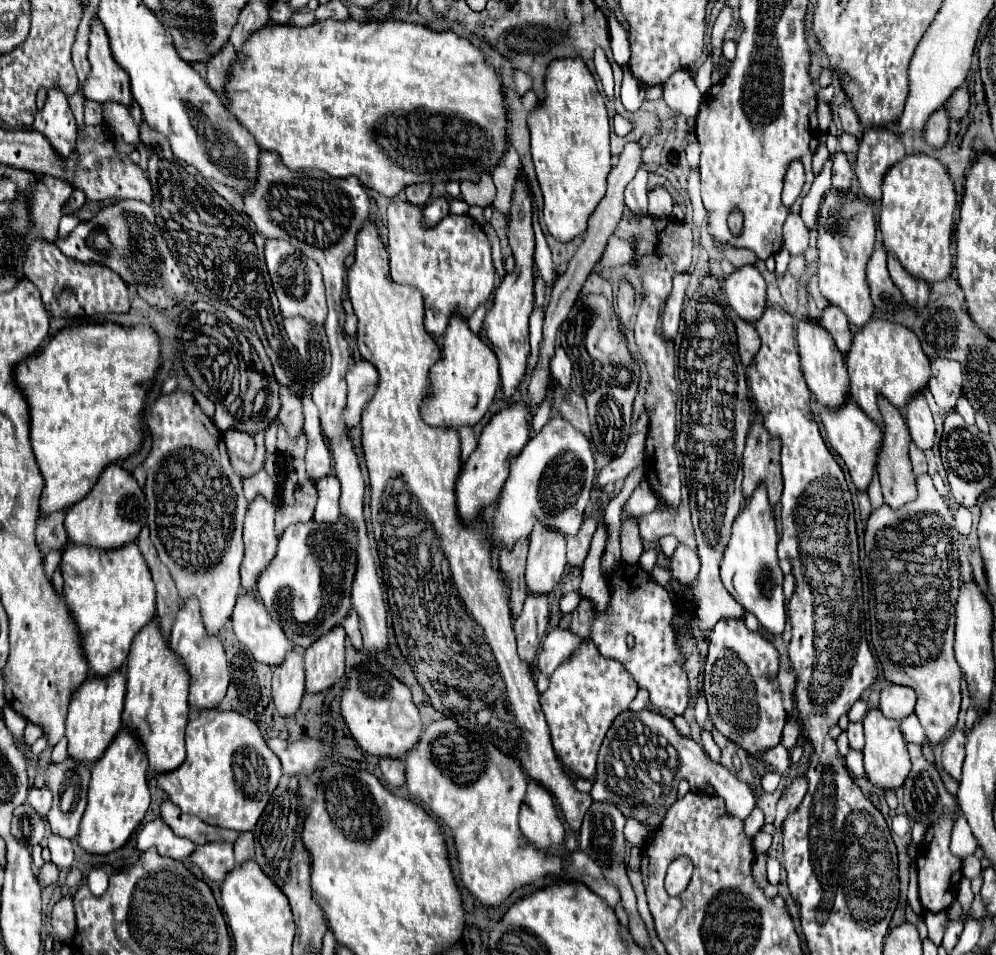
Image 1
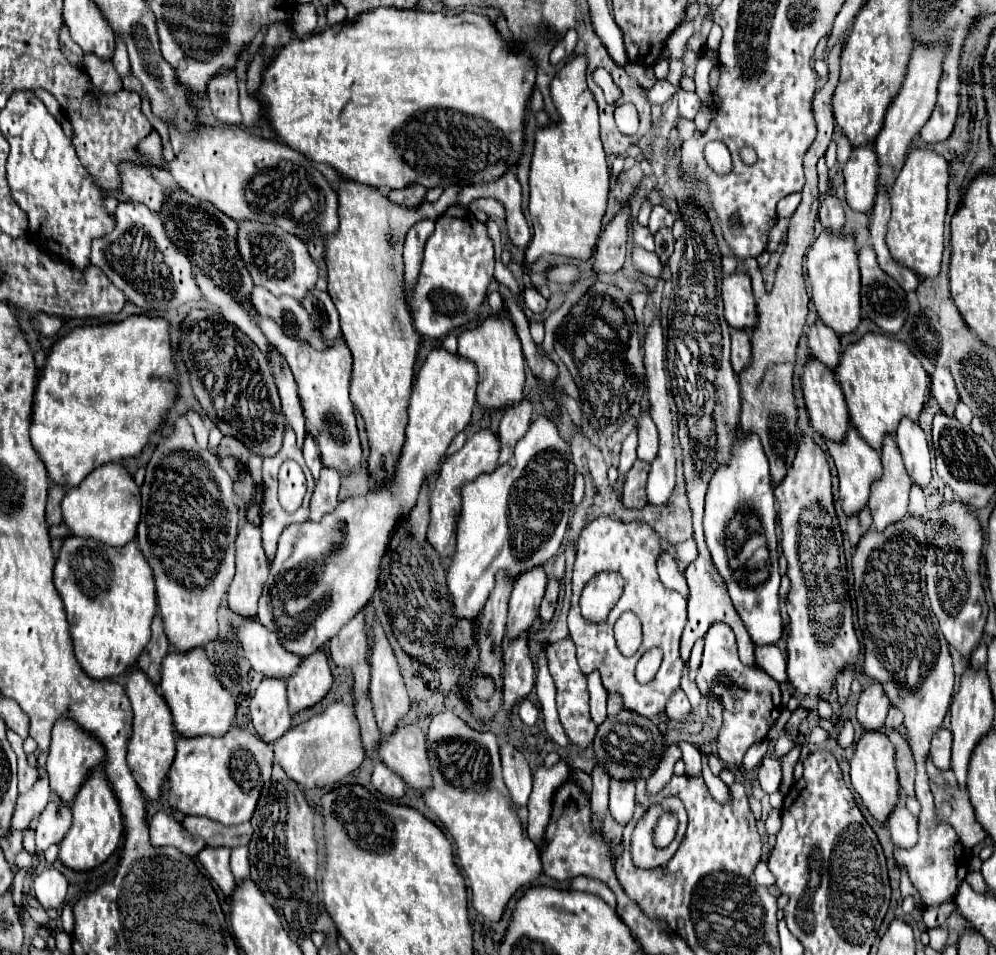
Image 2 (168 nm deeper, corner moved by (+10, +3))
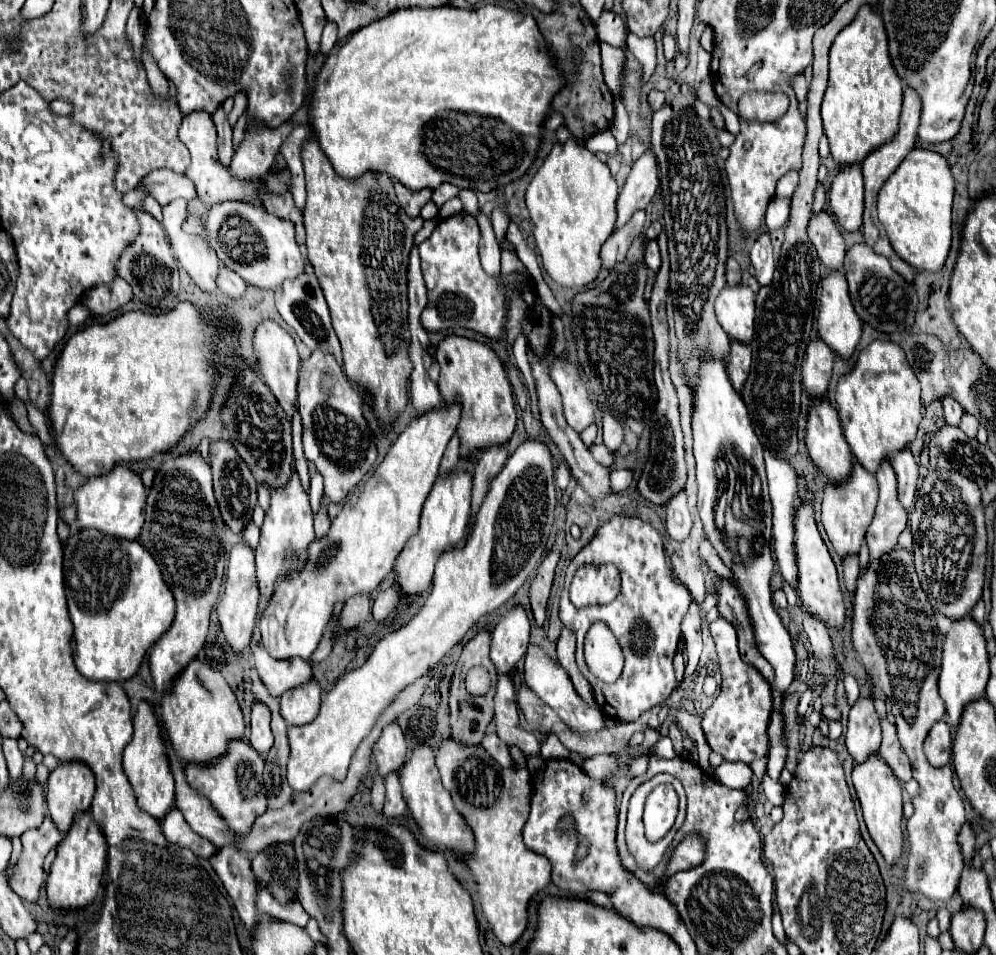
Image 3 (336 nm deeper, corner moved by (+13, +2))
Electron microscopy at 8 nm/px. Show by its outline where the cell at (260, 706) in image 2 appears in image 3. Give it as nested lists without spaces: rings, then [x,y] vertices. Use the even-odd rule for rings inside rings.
[[[255,701],[253,709],[251,709],[251,737],[249,737],[249,741],[255,747],[255,751],[259,751],[259,755],[267,755],[273,745],[271,709],[261,701]]]

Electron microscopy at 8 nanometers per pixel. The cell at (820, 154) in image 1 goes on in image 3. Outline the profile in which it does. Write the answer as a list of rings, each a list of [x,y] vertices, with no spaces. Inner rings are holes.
[[[793,171],[789,177],[785,175],[783,179],[781,179],[781,183],[777,183],[777,197],[781,197],[781,199],[791,199],[793,197],[793,193],[795,193],[795,189],[797,189],[797,181],[799,181],[799,175]]]

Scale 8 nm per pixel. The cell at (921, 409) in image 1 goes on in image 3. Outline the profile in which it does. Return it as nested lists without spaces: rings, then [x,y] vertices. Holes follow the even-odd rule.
[[[909,447],[897,451],[895,455],[891,455],[891,465],[897,473],[897,483],[899,483],[899,499],[903,503],[903,507],[909,511],[915,505],[915,497],[917,497],[917,489],[919,489],[919,461],[917,457],[911,453]]]

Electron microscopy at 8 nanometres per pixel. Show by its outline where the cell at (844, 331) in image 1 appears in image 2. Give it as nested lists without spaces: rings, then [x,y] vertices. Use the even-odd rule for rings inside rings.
[[[818,320],[814,326],[810,326],[808,348],[812,358],[820,360],[828,370],[836,370],[840,362],[840,340],[834,330],[824,326],[824,322]]]

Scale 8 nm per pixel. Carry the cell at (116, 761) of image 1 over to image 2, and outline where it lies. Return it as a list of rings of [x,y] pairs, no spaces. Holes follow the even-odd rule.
[[[98,766],[90,774],[86,784],[76,794],[72,802],[72,814],[74,814],[74,822],[68,834],[64,836],[64,840],[60,842],[58,858],[64,866],[68,866],[74,872],[88,872],[88,870],[98,868],[102,862],[106,862],[106,858],[116,850],[122,838],[122,828],[124,828],[118,800],[104,776],[102,766]]]

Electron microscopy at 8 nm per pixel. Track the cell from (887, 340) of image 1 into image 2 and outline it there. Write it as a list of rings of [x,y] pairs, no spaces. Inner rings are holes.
[[[874,332],[848,346],[836,368],[836,376],[848,404],[850,424],[876,452],[882,448],[882,438],[894,434],[902,418],[918,420],[930,384],[922,364],[904,342]]]

